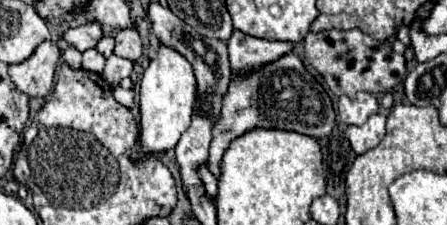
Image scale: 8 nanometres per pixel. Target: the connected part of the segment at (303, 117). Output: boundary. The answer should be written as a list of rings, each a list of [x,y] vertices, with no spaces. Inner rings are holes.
[[[294,53],[284,55],[284,59],[278,59],[262,67],[260,71],[250,73],[248,77],[232,75],[230,91],[222,101],[220,121],[214,125],[214,131],[212,131],[208,169],[214,175],[220,175],[218,163],[222,159],[222,153],[230,145],[230,141],[254,127],[288,129],[288,131],[296,131],[296,133],[304,133],[320,139],[330,135],[330,131],[336,125],[334,119],[336,115],[332,109],[330,97],[326,95],[322,85],[304,69],[300,57],[296,57]]]

